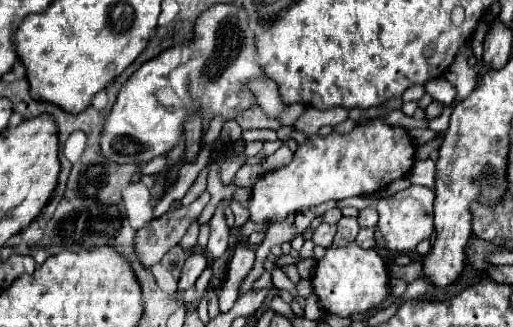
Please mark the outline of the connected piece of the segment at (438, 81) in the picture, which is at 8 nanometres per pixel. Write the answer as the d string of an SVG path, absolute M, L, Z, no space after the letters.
M444 77L429 80L425 84L425 91L444 105L451 104L455 98L456 90Z

